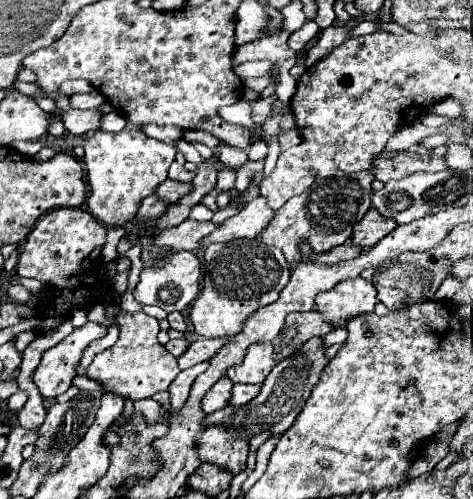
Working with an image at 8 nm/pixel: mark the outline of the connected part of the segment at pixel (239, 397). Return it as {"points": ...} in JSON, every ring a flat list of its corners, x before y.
{"points":[[234,385,234,387,232,387,230,405,242,407,242,405,246,405,248,401,252,401,258,393,260,393,260,385]]}

